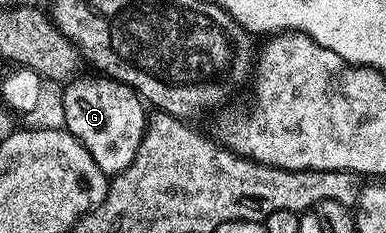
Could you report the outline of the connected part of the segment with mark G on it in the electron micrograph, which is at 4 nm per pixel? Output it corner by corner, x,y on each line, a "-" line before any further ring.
72,77
63,90
63,122
67,133
80,142
93,156
97,168
108,176
121,173
137,156
143,134
147,130
148,111
135,89
115,78

